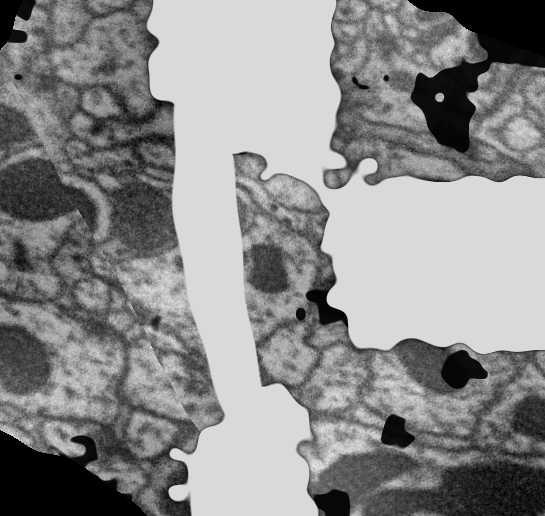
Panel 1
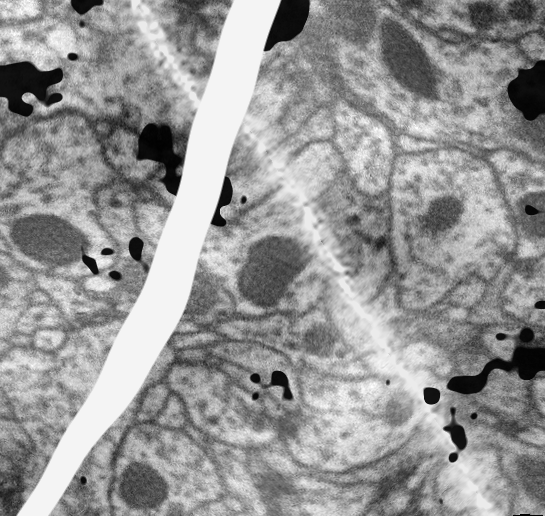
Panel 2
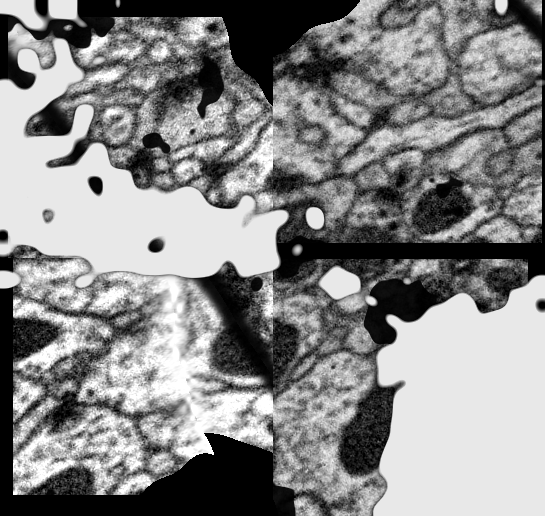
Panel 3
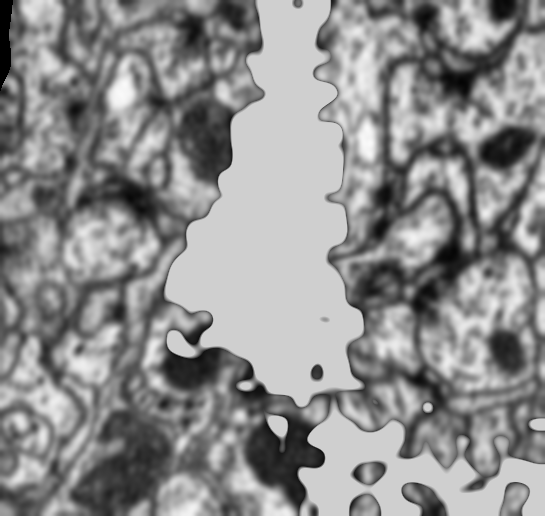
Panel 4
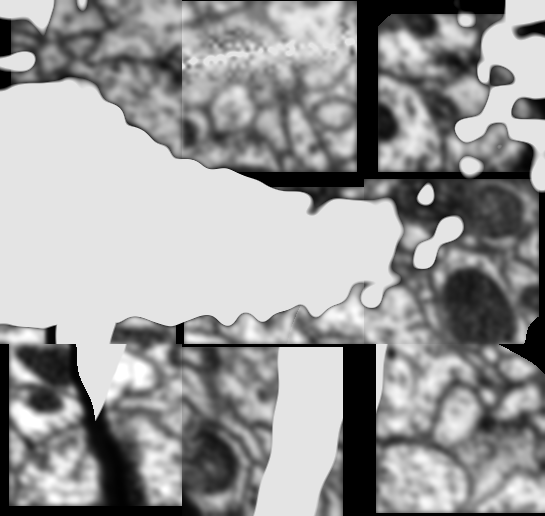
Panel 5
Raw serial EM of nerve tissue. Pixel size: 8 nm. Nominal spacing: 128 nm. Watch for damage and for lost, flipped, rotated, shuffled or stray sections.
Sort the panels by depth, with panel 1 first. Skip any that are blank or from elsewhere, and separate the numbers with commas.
1, 2, 4, 3, 5

